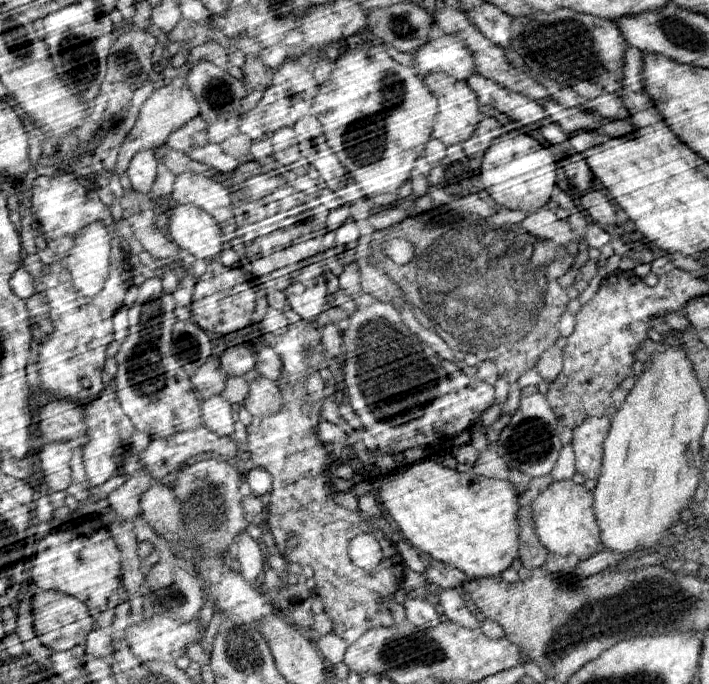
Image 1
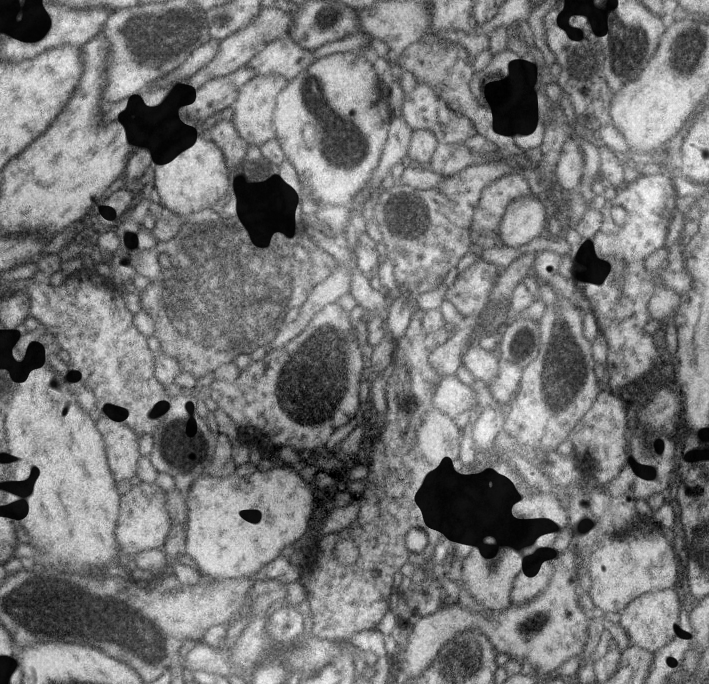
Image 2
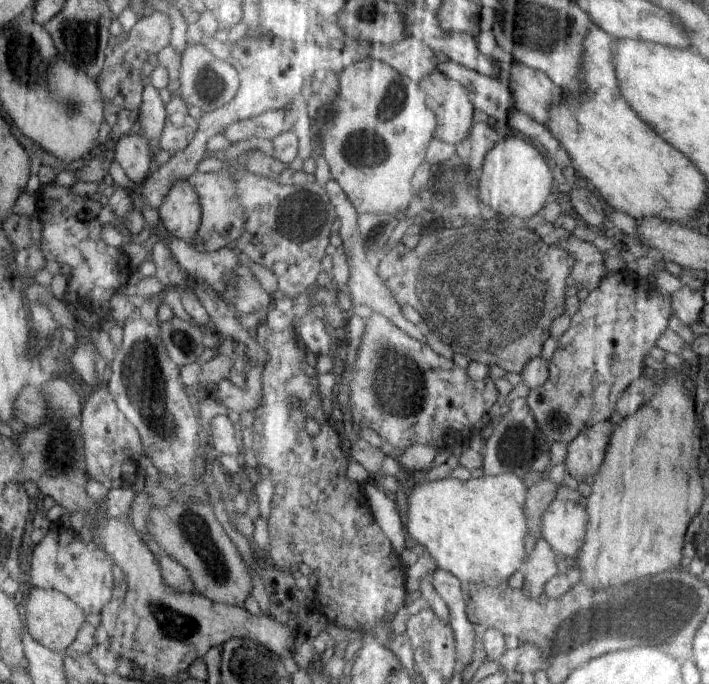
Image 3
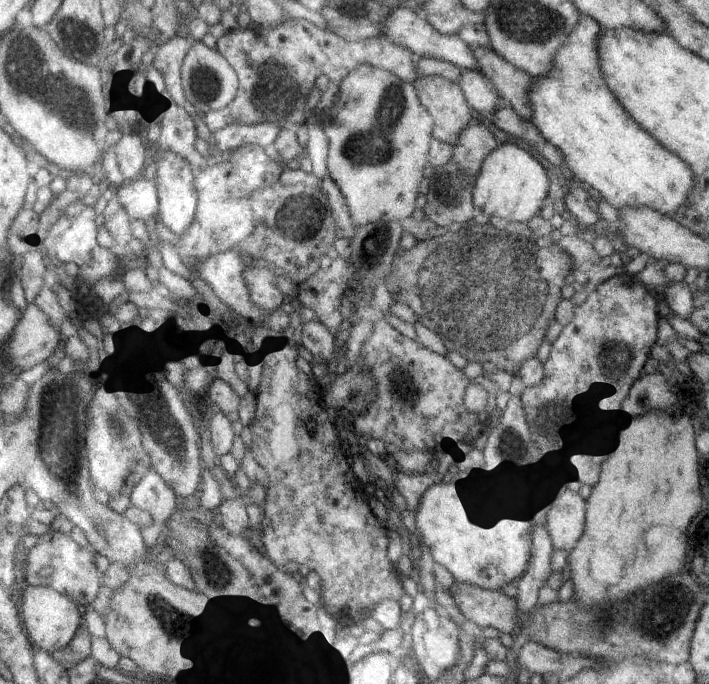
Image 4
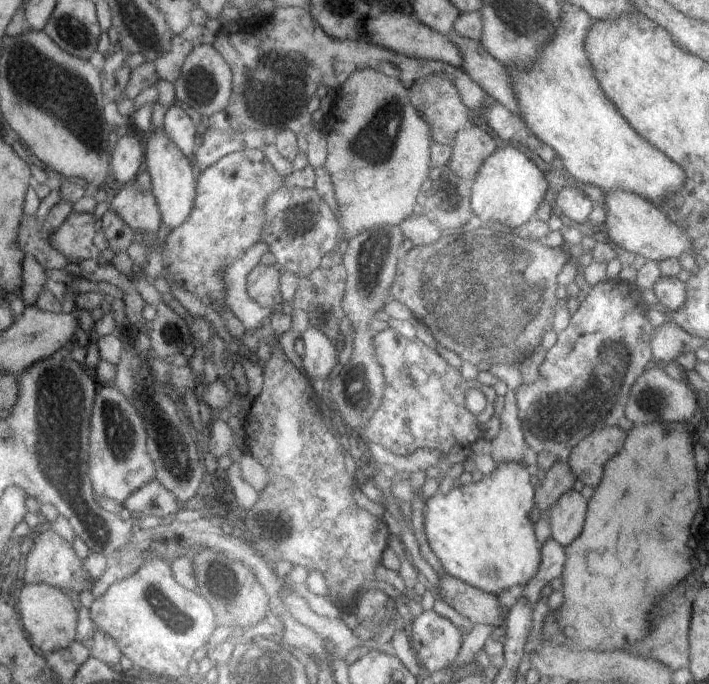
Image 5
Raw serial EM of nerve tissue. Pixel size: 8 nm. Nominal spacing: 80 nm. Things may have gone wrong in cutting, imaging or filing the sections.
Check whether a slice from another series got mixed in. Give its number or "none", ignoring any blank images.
none

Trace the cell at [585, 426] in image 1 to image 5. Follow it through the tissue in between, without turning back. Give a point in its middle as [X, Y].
[588, 461]

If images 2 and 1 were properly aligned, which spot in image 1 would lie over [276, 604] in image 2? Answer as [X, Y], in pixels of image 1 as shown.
[432, 604]

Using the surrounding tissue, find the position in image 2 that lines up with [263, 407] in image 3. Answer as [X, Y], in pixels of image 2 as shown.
[445, 407]

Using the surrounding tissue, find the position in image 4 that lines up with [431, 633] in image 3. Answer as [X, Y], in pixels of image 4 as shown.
[431, 633]

